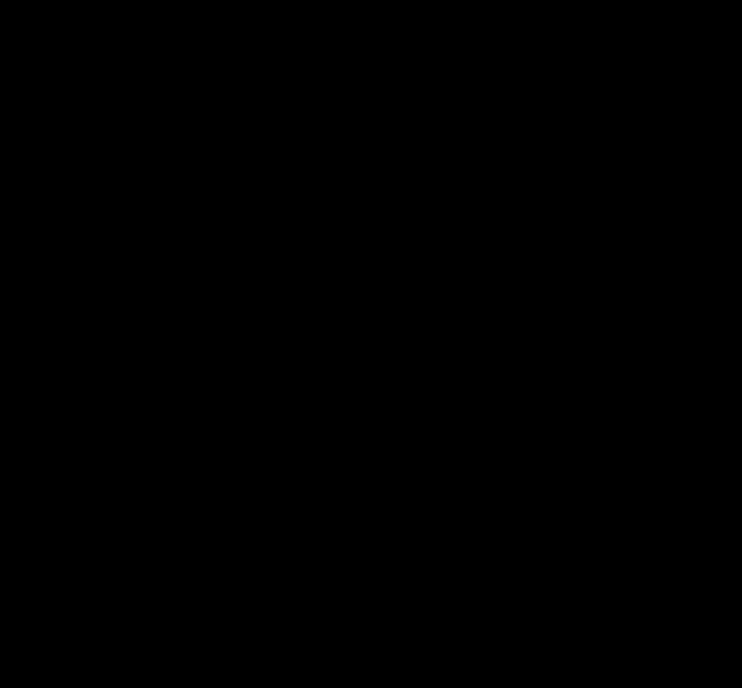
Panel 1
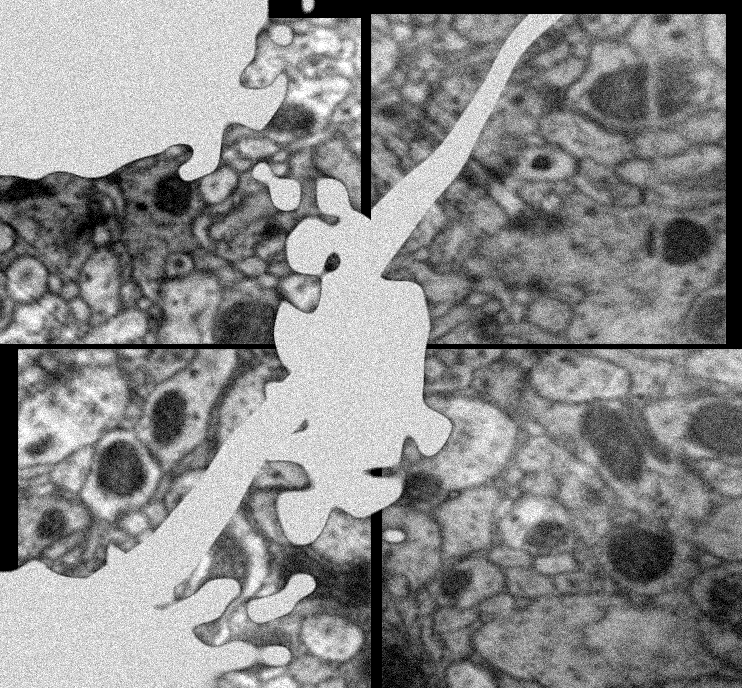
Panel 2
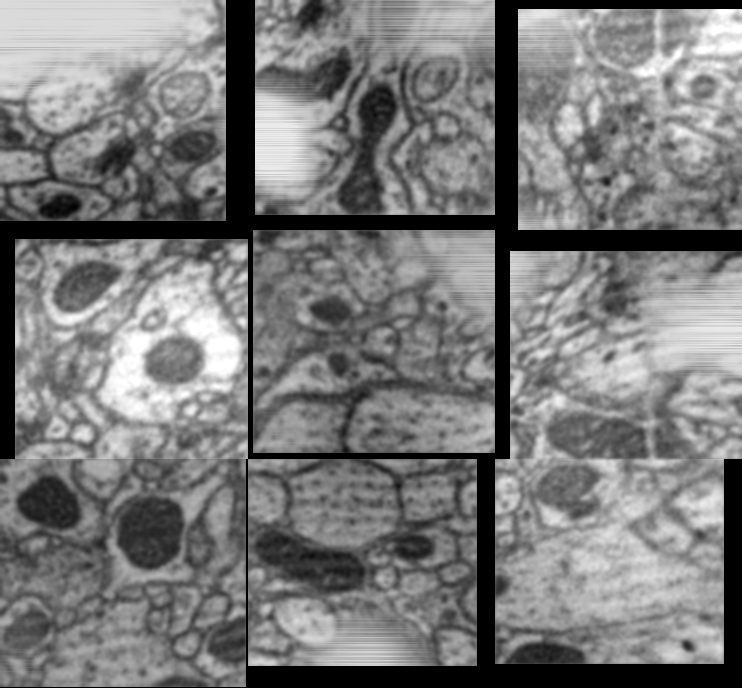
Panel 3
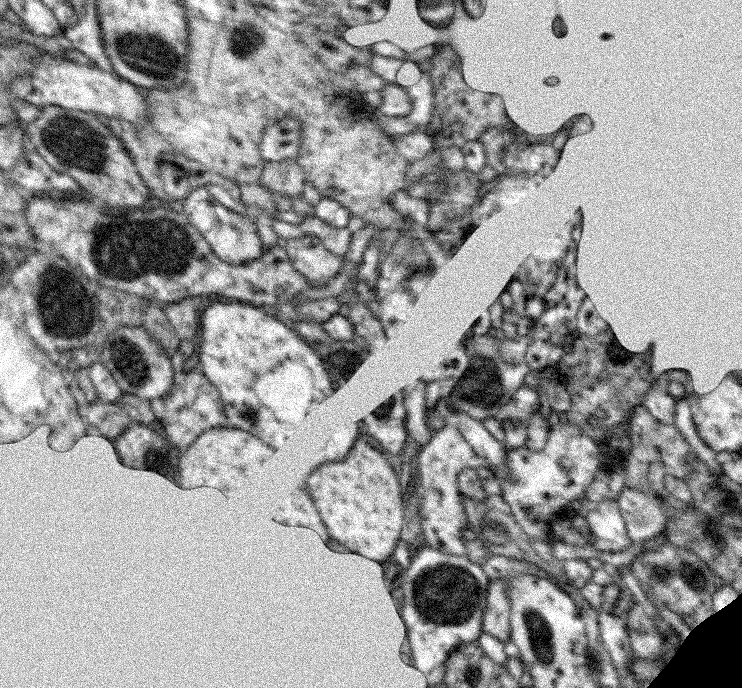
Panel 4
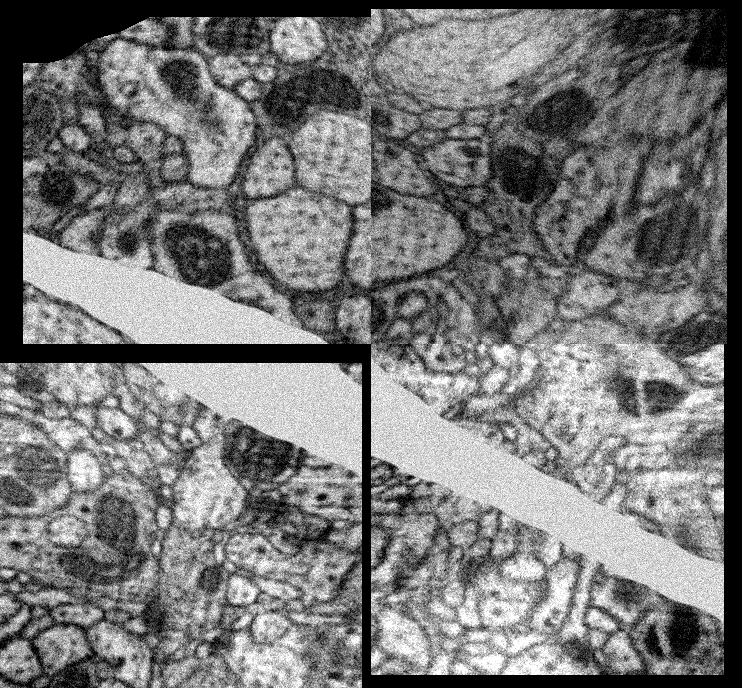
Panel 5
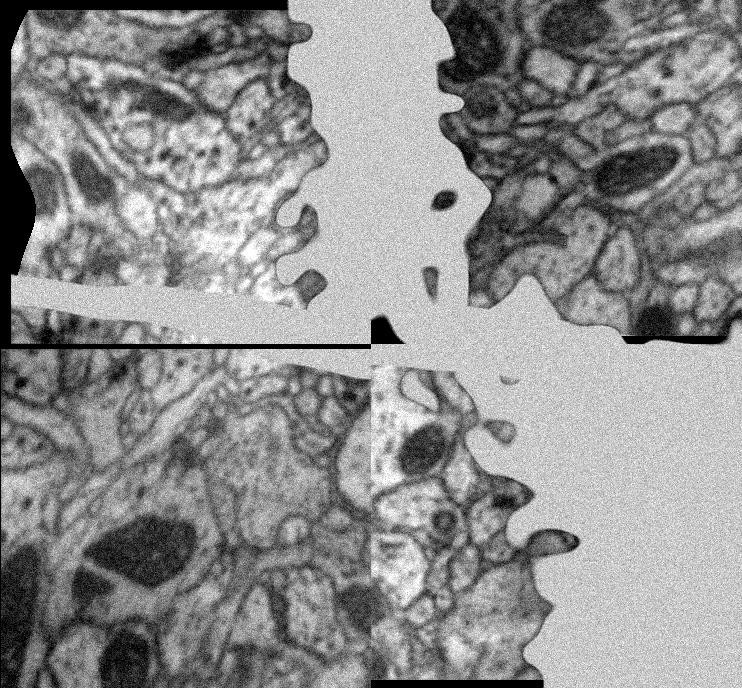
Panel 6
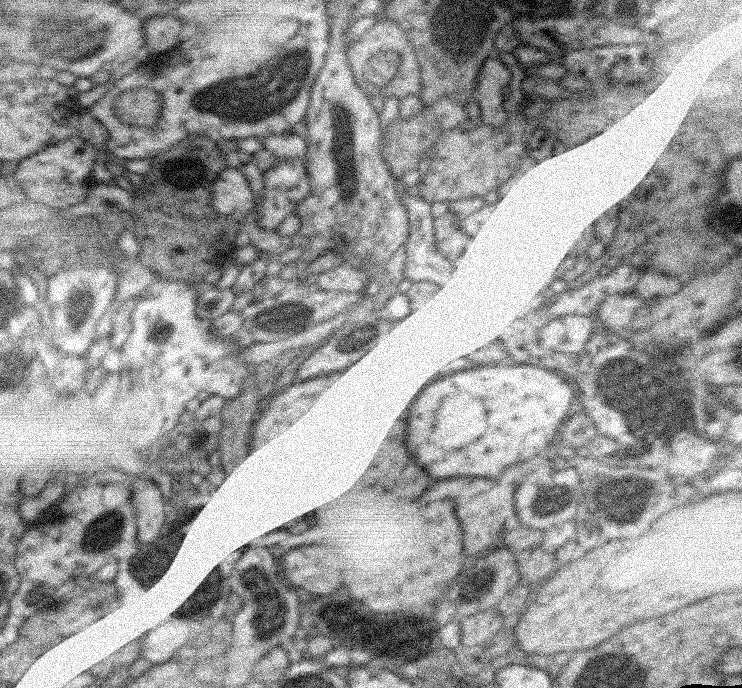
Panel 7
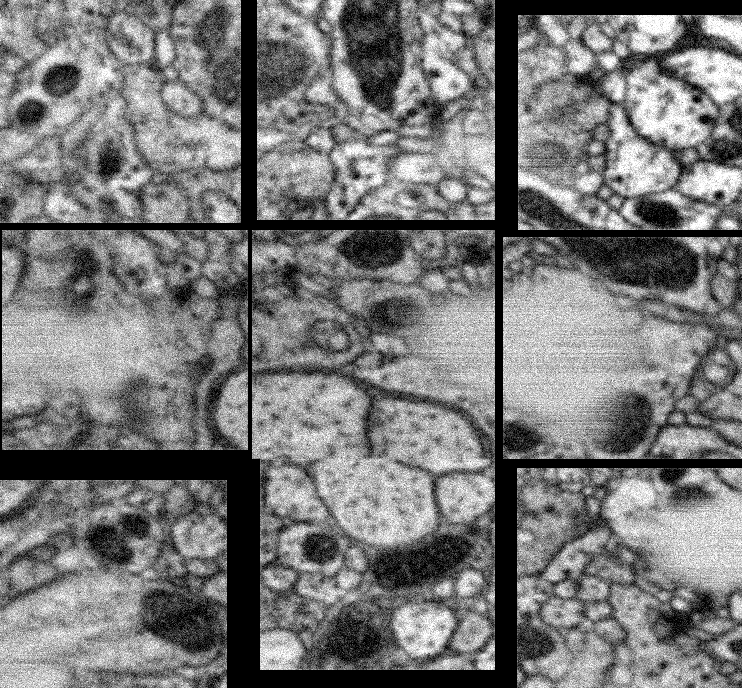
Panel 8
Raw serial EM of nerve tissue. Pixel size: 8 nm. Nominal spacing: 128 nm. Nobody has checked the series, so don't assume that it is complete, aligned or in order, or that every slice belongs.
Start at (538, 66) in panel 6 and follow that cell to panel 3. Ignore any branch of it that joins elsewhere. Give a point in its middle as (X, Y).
(79, 281)

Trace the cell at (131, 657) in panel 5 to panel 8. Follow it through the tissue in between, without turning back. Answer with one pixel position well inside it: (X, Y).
(635, 167)

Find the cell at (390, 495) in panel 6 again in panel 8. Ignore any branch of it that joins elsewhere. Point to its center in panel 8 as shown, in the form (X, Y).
(292, 492)

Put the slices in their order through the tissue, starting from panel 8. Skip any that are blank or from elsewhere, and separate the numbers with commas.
8, 3, 7, 4, 2, 5, 6

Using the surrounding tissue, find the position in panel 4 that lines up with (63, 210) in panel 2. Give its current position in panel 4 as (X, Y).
(643, 453)

